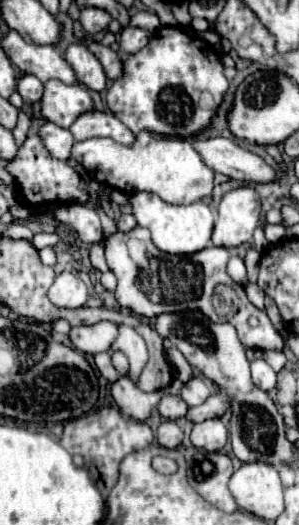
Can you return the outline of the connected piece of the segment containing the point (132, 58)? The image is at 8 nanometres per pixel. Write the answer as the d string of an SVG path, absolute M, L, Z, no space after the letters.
M159 27L139 53L121 53L121 59L125 73L109 87L107 105L133 133L149 131L177 139L195 137L211 125L229 89L215 49L177 27Z

